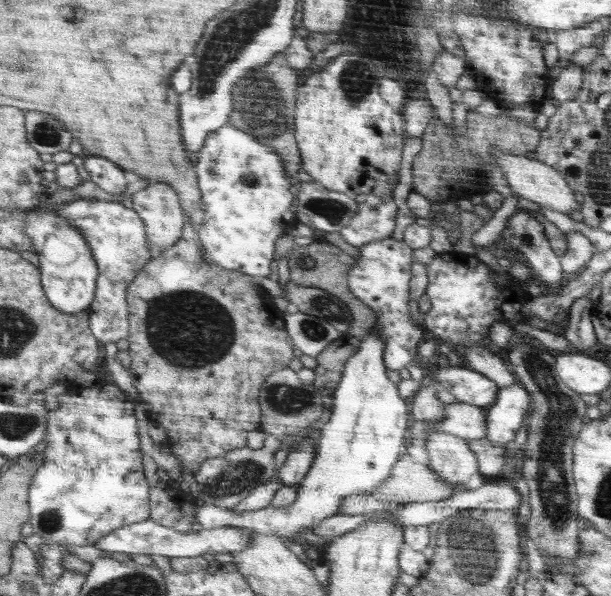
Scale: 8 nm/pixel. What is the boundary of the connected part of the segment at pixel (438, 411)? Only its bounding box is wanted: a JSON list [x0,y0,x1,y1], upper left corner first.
[411,381,445,424]

